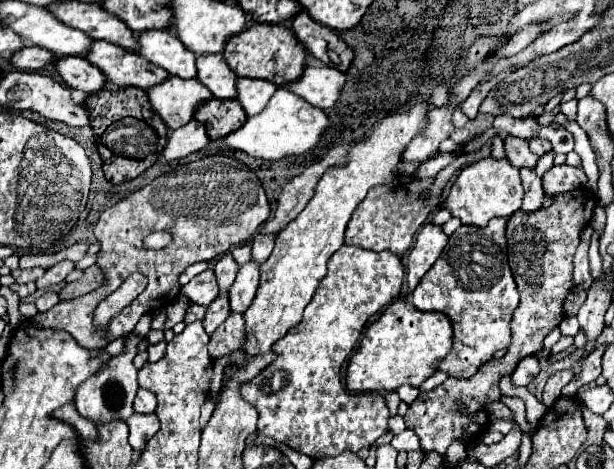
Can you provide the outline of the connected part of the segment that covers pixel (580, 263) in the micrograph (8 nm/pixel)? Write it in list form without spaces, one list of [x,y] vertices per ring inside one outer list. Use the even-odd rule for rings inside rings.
[[[587,226],[587,228],[581,232],[581,244],[579,244],[577,254],[575,254],[573,282],[575,282],[575,286],[581,286],[583,290],[587,290],[587,288],[591,286],[591,282],[593,282],[593,278],[591,278],[591,274],[589,274],[589,258],[587,258],[591,234],[593,234],[593,228],[591,228],[591,226]]]

